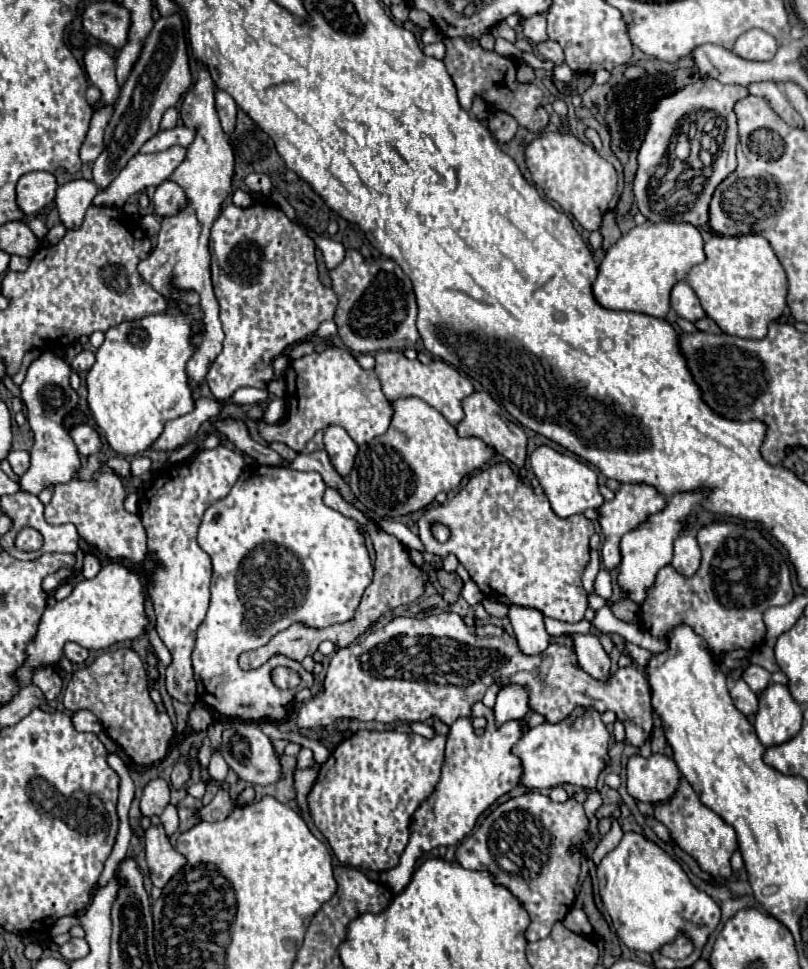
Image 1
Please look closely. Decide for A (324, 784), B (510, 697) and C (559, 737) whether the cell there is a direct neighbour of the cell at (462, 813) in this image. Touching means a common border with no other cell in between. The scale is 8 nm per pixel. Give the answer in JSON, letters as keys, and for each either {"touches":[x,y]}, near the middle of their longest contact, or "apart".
{"A":{"touches":[421,803]},"B":{"touches":[506,721]},"C":{"touches":[519,757]}}

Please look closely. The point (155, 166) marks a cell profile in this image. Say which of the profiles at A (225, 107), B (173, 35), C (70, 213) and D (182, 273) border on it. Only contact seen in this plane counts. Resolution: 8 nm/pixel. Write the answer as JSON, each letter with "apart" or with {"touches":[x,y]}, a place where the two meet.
{"A":"apart","B":{"touches":[119,171]},"C":{"touches":[95,196]},"D":{"touches":[179,164]}}

